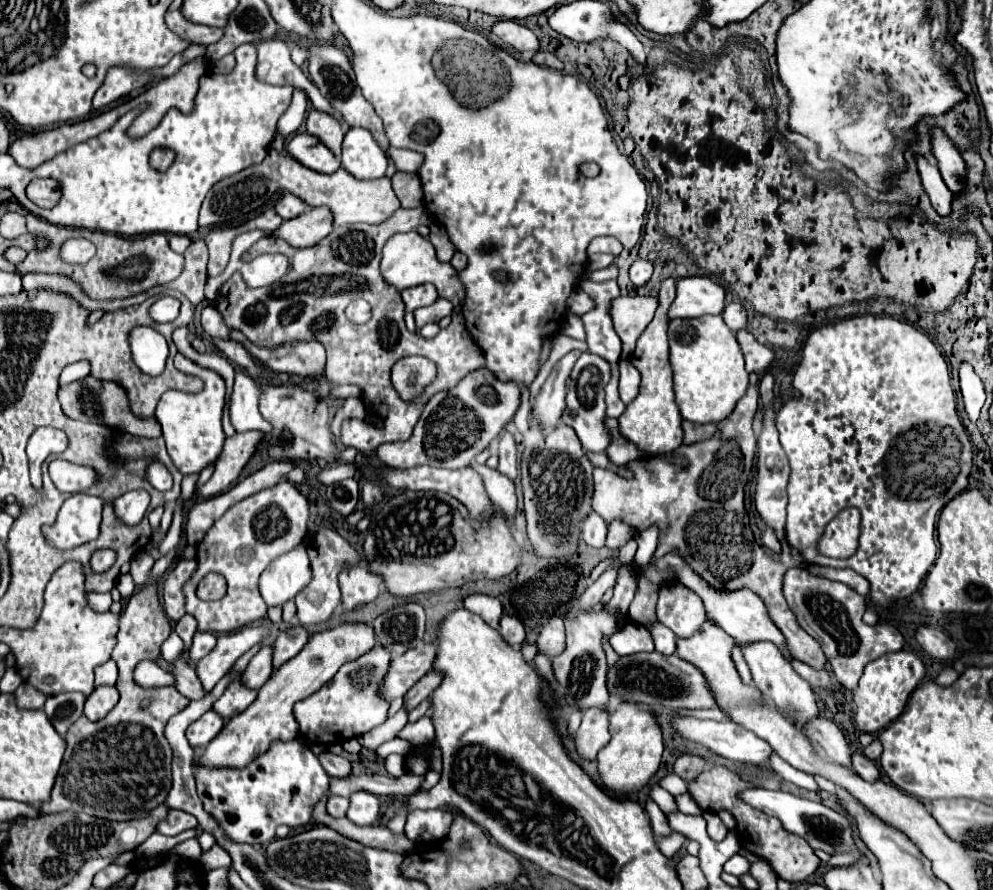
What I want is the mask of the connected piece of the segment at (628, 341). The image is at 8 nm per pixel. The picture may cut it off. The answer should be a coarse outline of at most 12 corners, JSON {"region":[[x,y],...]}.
{"region":[[619,295],[609,315],[623,343],[621,359],[653,319],[657,297]]}

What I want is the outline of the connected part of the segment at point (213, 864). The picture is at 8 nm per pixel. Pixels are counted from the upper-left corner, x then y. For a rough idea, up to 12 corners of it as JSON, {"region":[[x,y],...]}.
{"region":[[215,843],[201,855],[205,871],[231,867],[231,857]]}

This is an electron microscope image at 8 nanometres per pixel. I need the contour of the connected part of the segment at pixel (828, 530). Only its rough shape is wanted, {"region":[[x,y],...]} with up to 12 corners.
{"region":[[841,511],[825,527],[817,549],[834,559],[857,551],[861,513]]}

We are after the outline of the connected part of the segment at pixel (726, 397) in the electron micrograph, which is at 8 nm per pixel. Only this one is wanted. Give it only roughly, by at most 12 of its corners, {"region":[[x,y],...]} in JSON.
{"region":[[721,315],[673,319],[675,403],[719,423],[749,385]]}

